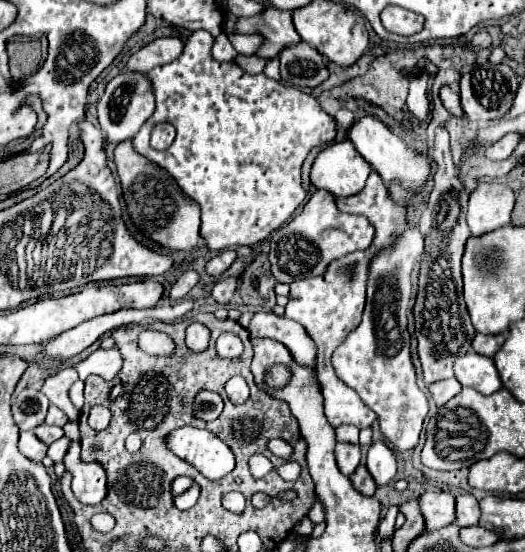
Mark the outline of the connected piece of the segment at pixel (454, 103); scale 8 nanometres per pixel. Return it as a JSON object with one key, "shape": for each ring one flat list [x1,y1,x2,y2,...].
{"shape":[[441,86,439,96,441,96,443,106,445,106,445,108,447,108,447,110,449,110,453,116,457,116,457,118,463,118,463,116,465,116,465,112,461,112,459,96,457,96,457,92,455,92,455,90,451,90,449,86]]}

